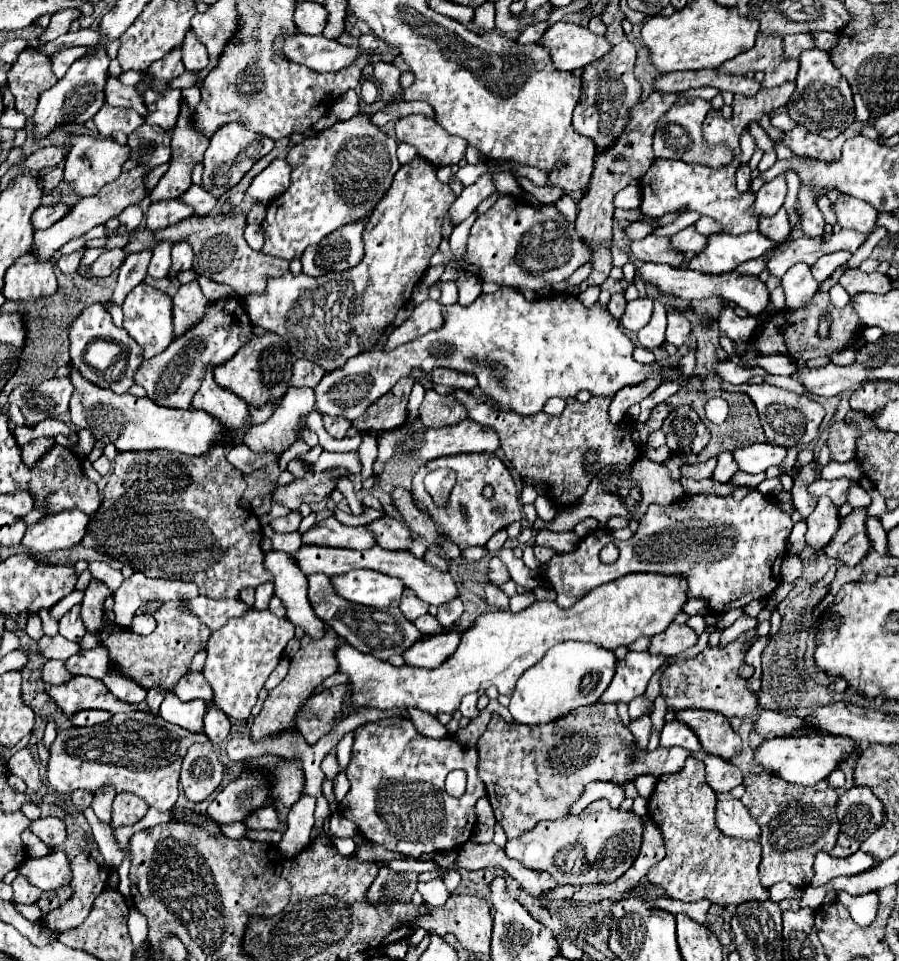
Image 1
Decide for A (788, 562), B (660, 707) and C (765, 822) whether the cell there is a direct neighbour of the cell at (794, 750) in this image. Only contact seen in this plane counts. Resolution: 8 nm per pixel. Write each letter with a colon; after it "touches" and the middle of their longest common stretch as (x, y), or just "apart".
A: apart
B: apart
C: touches (788, 780)

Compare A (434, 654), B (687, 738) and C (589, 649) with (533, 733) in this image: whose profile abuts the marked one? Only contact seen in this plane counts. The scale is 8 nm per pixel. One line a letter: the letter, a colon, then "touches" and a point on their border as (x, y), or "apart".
A: apart
B: touches (677, 746)
C: touches (554, 720)

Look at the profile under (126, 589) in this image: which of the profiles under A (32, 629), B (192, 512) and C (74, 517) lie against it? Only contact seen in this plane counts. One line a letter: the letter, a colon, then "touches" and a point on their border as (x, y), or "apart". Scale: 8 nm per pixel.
A: apart
B: touches (169, 579)
C: apart

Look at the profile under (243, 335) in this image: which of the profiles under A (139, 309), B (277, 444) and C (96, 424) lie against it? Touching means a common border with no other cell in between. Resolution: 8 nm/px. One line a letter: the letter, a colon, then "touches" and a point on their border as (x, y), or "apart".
A: touches (160, 352)
B: apart
C: touches (166, 406)

